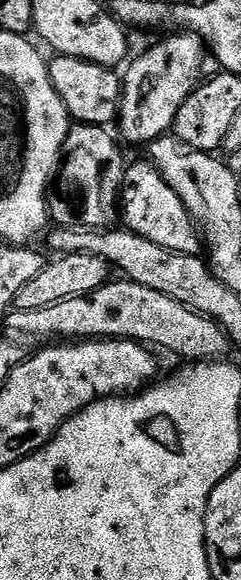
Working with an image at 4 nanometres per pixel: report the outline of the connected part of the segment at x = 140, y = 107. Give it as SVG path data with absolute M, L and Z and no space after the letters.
M181 31L176 35L178 37L169 37L162 45L155 46L150 53L137 58L134 56L128 62L129 70L124 70L119 137L126 146L129 144L148 147L153 141L166 136L179 115L179 107L187 103L187 99L202 80L201 68L205 65L205 57L207 61L205 42L193 33Z

